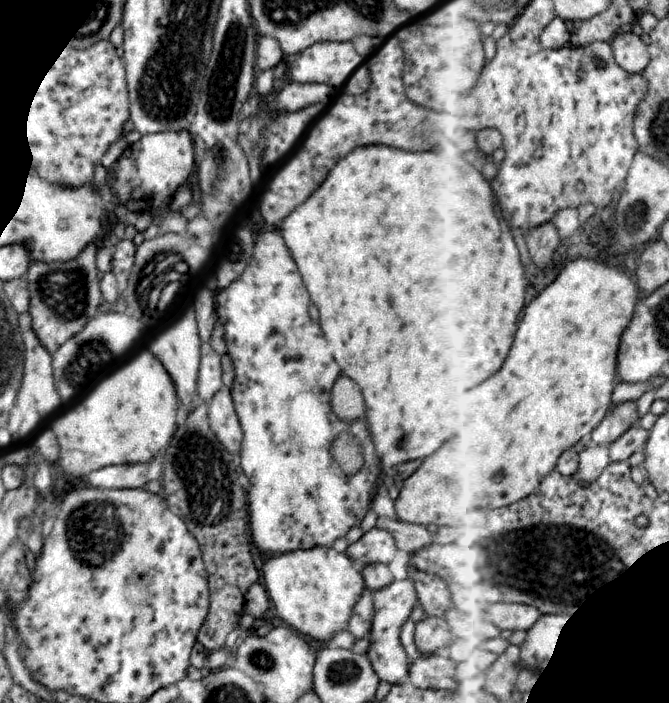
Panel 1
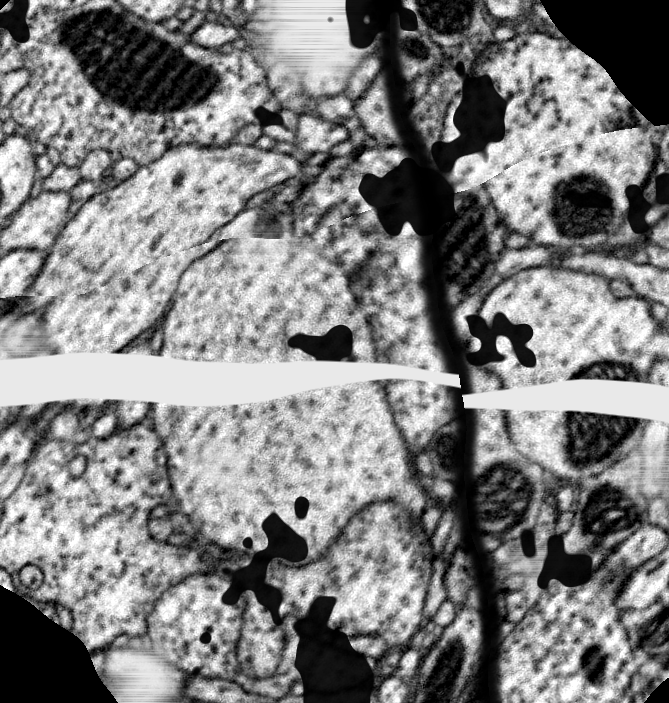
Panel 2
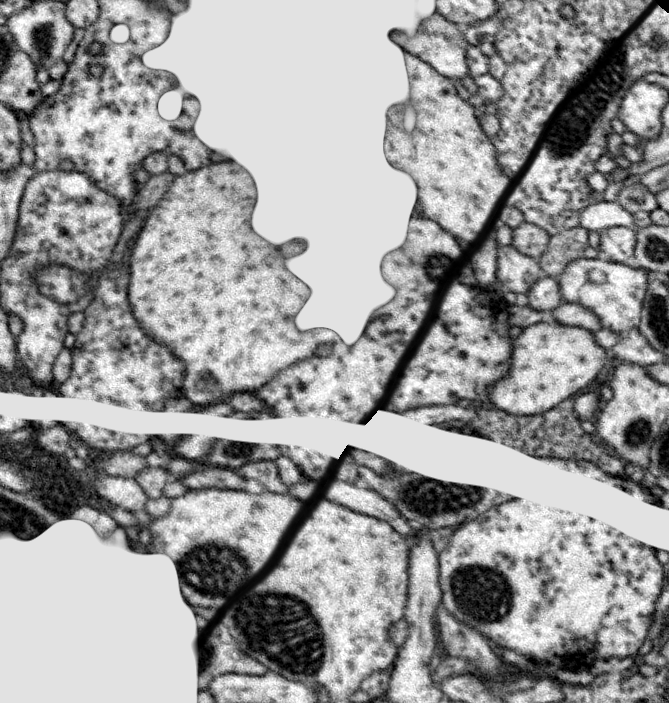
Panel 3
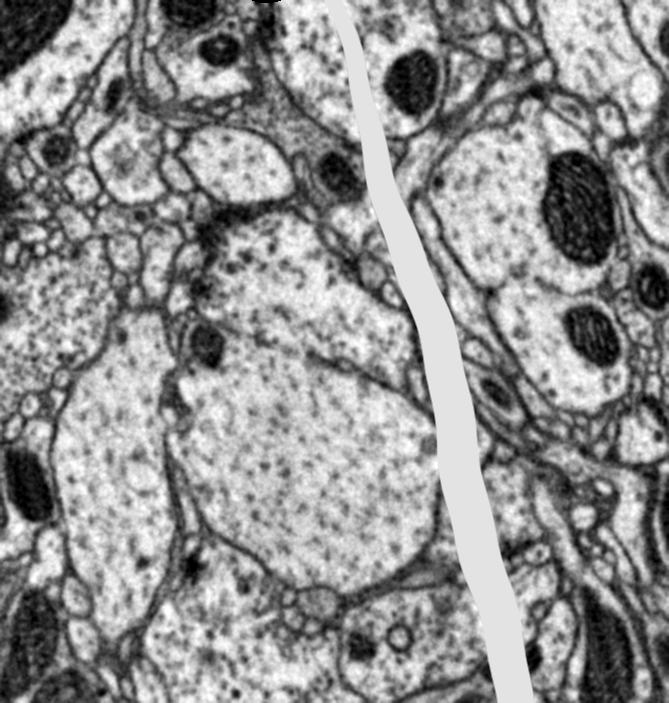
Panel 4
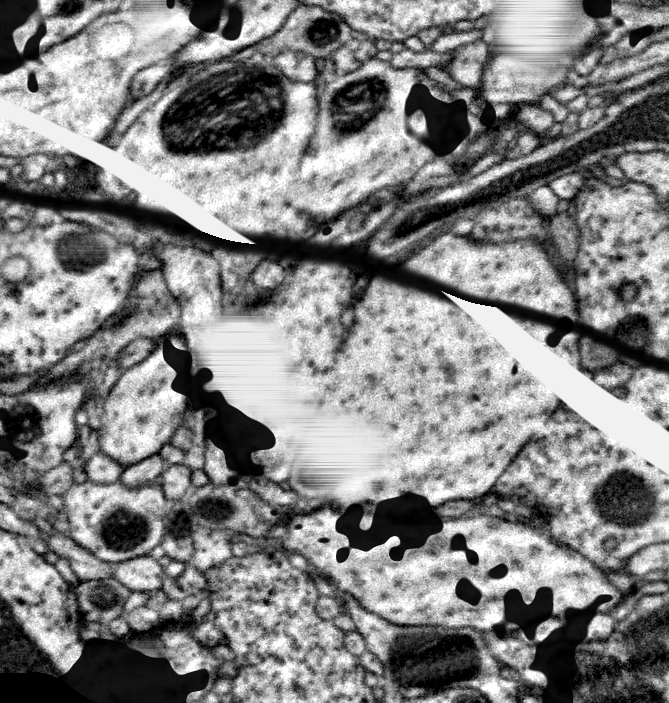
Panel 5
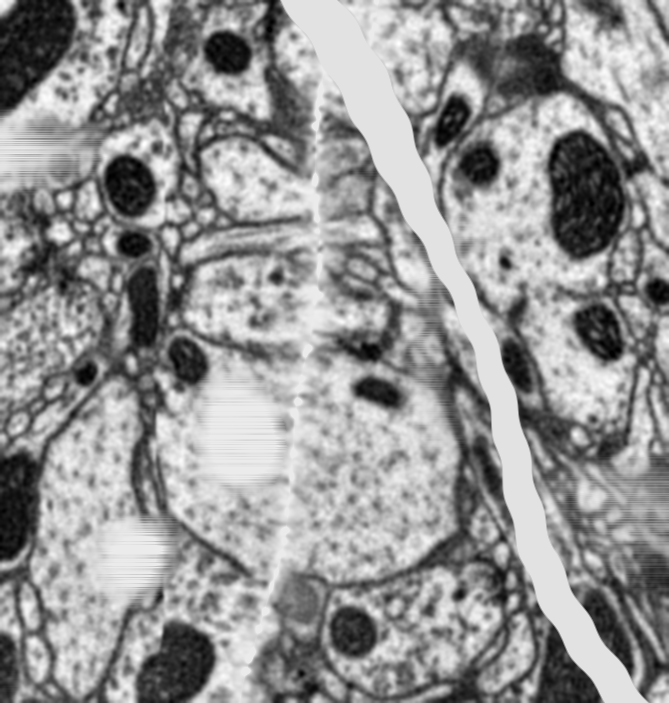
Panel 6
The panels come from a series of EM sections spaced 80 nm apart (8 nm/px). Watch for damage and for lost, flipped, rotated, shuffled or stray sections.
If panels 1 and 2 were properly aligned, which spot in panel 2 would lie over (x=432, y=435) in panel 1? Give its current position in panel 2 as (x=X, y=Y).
(x=241, y=227)

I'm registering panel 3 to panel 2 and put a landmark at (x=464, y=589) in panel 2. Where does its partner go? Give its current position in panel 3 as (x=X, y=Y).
(x=119, y=482)

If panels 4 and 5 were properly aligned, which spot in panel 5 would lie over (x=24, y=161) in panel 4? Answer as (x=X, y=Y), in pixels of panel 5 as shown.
(x=111, y=628)

